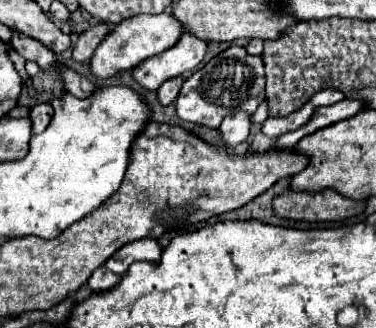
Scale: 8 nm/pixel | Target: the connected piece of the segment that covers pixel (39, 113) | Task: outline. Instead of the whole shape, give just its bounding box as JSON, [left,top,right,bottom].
[29,103,53,133]

